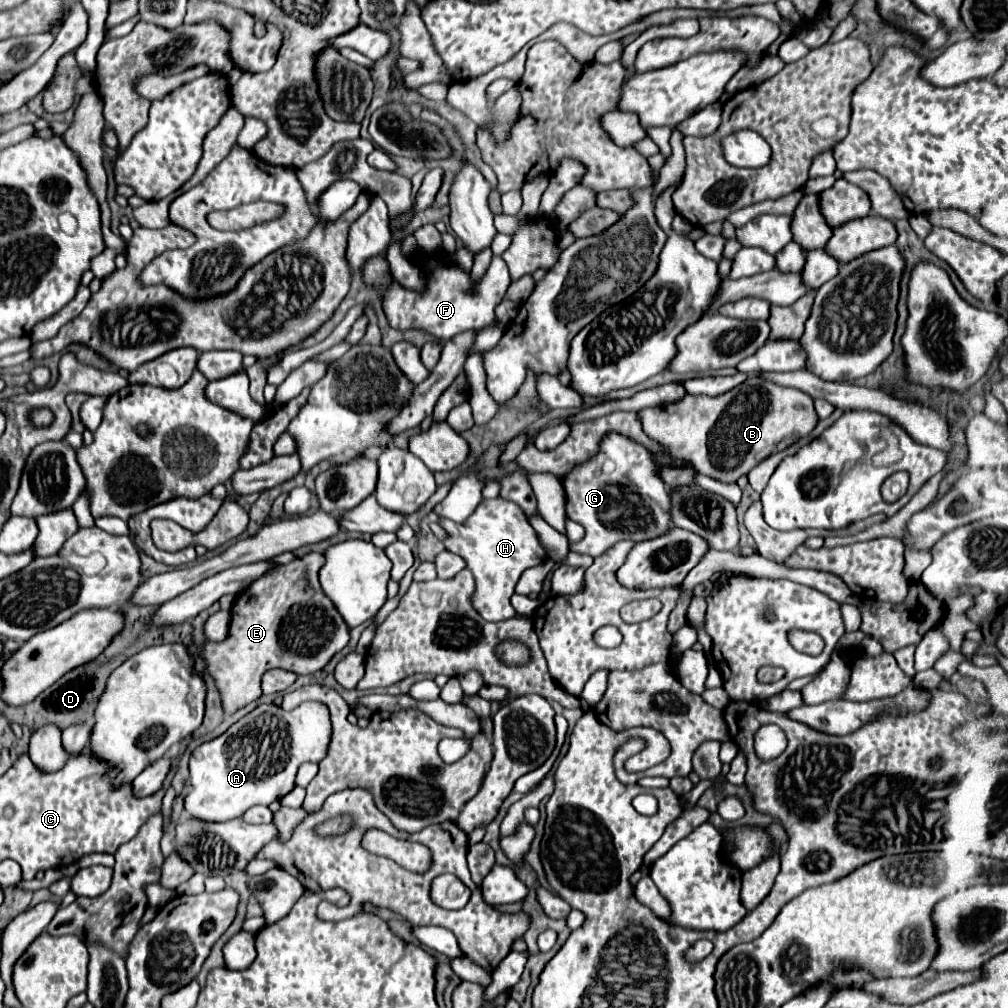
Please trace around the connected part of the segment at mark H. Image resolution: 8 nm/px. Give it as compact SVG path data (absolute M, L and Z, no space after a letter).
M502 498L482 500L464 524L456 524L452 520L440 520L440 524L450 534L450 538L444 540L444 546L450 552L462 556L466 560L466 568L476 578L474 606L480 616L488 622L516 616L516 610L510 604L510 596L514 594L518 578L526 568L538 566L546 560L546 552L520 506Z

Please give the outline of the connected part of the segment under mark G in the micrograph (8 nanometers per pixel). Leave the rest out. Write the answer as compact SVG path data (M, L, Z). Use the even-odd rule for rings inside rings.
M608 434L602 440L598 458L576 466L564 476L562 486L566 490L566 516L586 530L586 536L578 544L570 544L570 550L596 558L616 542L652 540L674 528L672 500L658 476L652 454L646 454L644 446L620 434Z

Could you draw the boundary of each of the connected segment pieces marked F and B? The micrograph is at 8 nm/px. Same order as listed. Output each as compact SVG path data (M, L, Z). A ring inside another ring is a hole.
M380 254L368 258L362 266L362 282L372 290L382 292L382 310L394 330L424 330L426 334L432 334L442 342L452 340L464 330L482 330L496 322L494 310L502 302L510 286L508 266L500 256L492 258L484 278L480 278L478 282L472 280L470 272L462 270L458 264L440 264L438 268L432 268L428 272L424 270L424 274L424 290L410 290L394 280L388 260Z
M754 376L722 396L710 398L710 396L686 394L682 400L674 404L644 408L640 410L640 420L642 420L644 432L650 438L658 440L662 446L666 446L672 454L676 454L676 458L684 458L692 462L696 470L704 476L710 476L726 484L736 484L740 476L746 476L758 462L762 462L764 458L776 452L786 450L796 440L808 436L818 424L818 414L808 394L796 388L784 388L780 384Z

